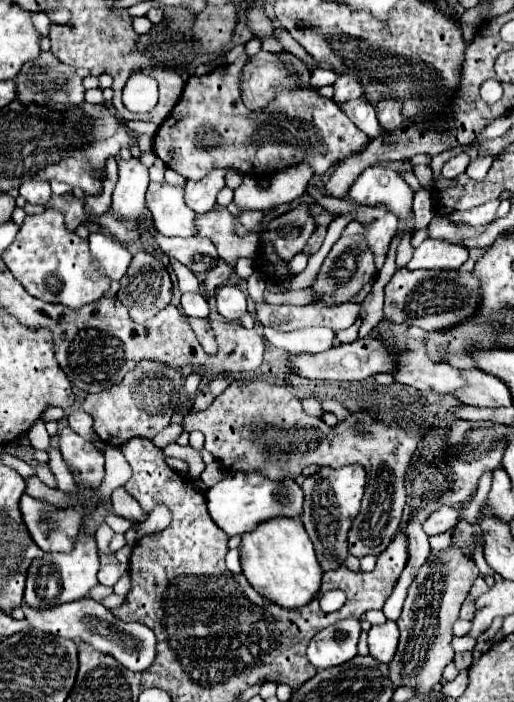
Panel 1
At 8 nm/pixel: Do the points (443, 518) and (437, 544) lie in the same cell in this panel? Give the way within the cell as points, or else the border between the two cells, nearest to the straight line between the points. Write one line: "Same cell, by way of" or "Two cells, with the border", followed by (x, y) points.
Two cells, with the border (430, 536), (445, 533), (446, 531), (449, 531), (452, 527), (455, 527)

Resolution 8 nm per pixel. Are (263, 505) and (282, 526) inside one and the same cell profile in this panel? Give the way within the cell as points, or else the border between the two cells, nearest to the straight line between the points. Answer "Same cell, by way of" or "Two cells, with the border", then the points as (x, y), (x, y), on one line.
Two cells, with the border (242, 536), (242, 533), (256, 528), (262, 521), (268, 521), (268, 519), (273, 519), (274, 517), (301, 518)

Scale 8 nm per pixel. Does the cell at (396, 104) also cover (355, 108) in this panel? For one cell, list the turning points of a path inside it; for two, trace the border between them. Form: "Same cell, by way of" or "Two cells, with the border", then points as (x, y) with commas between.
Two cells, with the border (375, 104), (377, 118), (383, 129)

